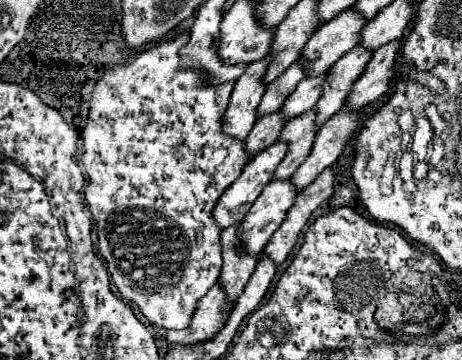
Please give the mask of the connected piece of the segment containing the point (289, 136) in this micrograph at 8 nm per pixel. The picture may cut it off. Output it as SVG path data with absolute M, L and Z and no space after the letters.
M307 110L307 112L303 112L303 116L295 116L295 120L289 120L285 124L279 140L289 142L289 152L287 152L287 158L283 160L283 164L279 164L279 168L275 170L275 178L291 178L293 172L311 154L313 140L319 132L315 120L317 120L317 112Z

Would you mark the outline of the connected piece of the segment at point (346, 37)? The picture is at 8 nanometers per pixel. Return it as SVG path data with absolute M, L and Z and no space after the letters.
M347 8L321 24L301 54L301 58L307 60L307 74L323 74L335 60L355 48L359 44L359 32L363 32L363 24L367 22L369 20L363 20L363 16L355 16L355 8Z

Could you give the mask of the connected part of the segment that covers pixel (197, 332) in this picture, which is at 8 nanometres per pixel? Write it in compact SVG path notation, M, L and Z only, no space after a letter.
M215 284L197 304L197 310L193 314L191 326L183 332L167 332L167 342L175 344L197 344L203 340L213 338L225 324L227 316L231 314L233 304L227 300L227 294L223 292L221 284Z

